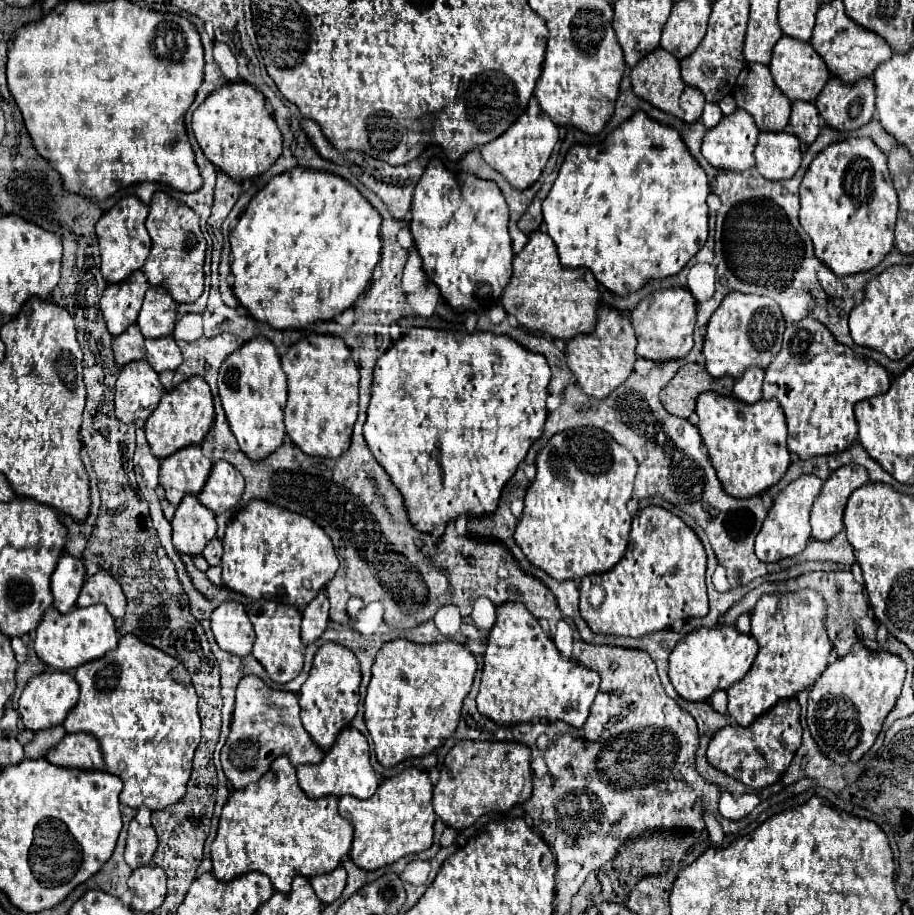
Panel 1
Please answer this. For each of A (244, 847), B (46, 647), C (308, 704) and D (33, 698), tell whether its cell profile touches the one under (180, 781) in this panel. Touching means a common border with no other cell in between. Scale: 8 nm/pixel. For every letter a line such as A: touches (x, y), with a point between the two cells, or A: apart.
A: apart
B: touches (100, 657)
C: apart
D: touches (78, 699)

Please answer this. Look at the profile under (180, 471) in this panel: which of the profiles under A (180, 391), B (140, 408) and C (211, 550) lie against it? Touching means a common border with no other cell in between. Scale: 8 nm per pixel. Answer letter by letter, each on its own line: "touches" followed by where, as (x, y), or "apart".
A: touches (180, 449)
B: apart
C: apart

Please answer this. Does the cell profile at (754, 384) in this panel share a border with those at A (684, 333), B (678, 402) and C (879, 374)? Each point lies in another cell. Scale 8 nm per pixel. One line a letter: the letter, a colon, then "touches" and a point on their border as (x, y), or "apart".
A: apart
B: touches (733, 387)
C: touches (762, 384)

